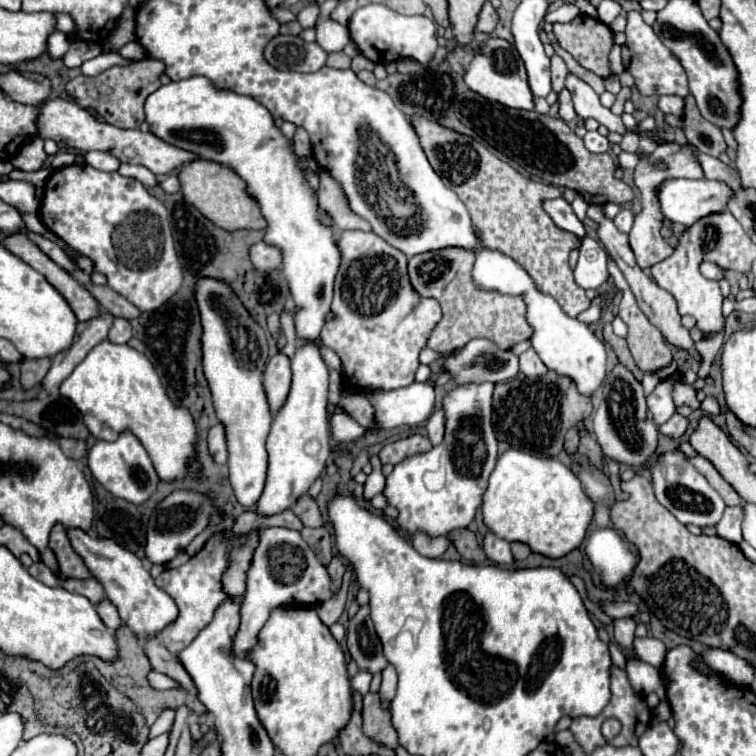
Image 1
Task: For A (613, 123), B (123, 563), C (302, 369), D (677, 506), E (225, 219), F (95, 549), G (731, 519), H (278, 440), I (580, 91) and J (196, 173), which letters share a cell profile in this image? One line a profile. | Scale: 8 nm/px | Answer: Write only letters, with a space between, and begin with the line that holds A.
A I
B F
C H
D
E J
G

